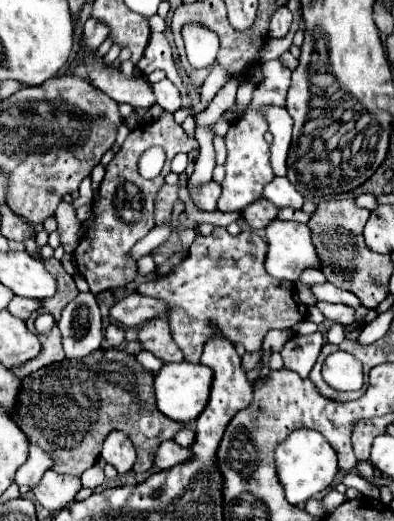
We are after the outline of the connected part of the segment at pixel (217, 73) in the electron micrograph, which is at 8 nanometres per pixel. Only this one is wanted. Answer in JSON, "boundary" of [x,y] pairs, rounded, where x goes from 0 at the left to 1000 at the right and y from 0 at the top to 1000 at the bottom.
{"boundary":[[[546,121],[533,144],[510,167],[508,194],[530,200],[574,157],[576,136]]]}

